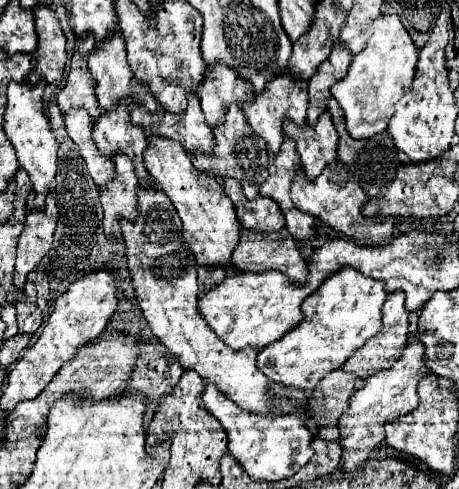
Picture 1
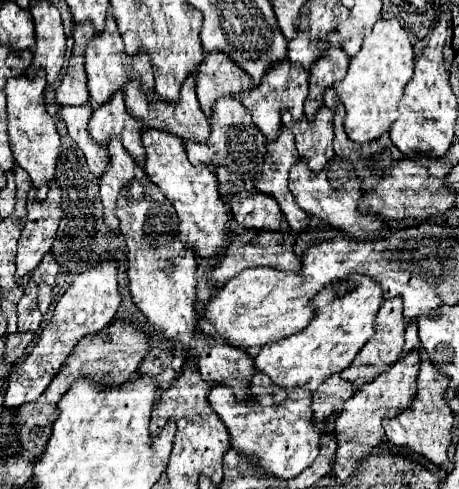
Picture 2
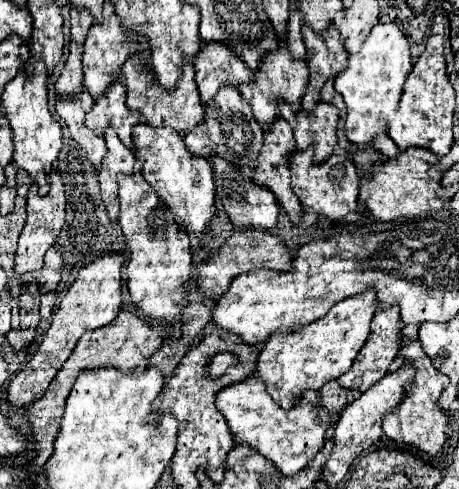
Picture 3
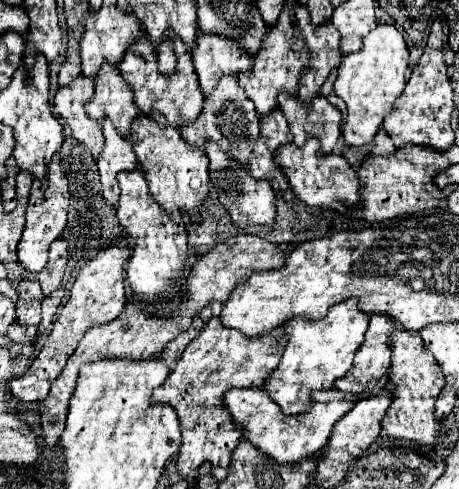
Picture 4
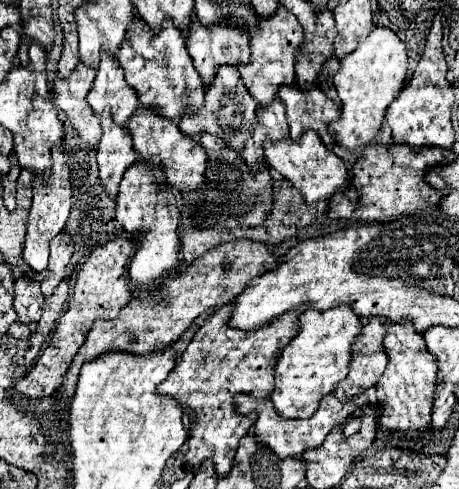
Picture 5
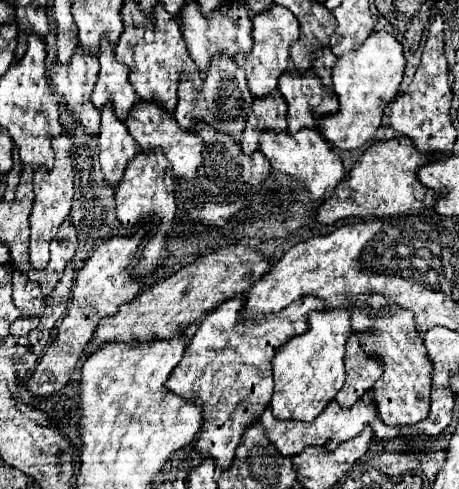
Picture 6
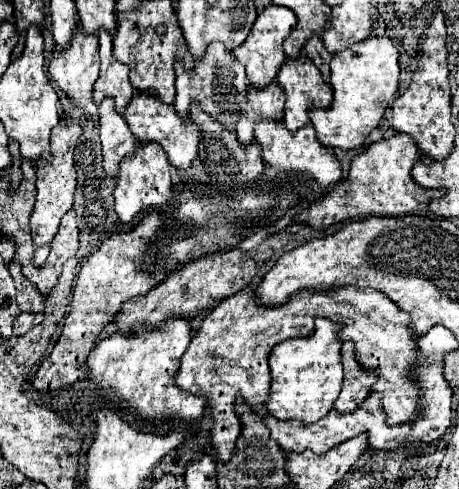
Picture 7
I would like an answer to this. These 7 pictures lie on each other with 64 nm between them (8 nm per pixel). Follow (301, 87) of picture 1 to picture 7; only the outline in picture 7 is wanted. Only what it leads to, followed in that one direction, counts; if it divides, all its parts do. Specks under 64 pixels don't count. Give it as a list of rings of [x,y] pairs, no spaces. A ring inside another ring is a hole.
[[[270,4],[268,8],[264,8],[264,10],[258,14],[258,18],[256,18],[256,22],[254,22],[254,26],[252,26],[248,38],[246,38],[246,42],[244,42],[240,48],[234,50],[236,60],[240,60],[240,62],[244,64],[248,82],[250,82],[254,88],[262,90],[262,88],[266,88],[268,84],[276,82],[278,70],[280,70],[282,64],[286,62],[286,54],[284,54],[282,44],[284,44],[284,40],[292,34],[294,28],[296,28],[296,16],[294,16],[288,8],[284,8],[284,6],[274,6],[274,4]]]

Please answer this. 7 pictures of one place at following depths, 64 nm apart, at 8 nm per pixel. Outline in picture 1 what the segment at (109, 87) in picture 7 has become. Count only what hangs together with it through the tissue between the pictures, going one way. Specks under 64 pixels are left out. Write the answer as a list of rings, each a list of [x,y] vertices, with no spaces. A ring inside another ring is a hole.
[[[122,100],[114,112],[102,112],[100,120],[94,124],[92,138],[98,146],[98,150],[112,158],[116,152],[126,154],[130,160],[138,160],[134,166],[134,172],[142,186],[152,186],[152,178],[148,176],[148,170],[140,160],[144,160],[144,150],[148,148],[146,134],[140,126],[132,126],[130,112],[126,108],[126,102]]]

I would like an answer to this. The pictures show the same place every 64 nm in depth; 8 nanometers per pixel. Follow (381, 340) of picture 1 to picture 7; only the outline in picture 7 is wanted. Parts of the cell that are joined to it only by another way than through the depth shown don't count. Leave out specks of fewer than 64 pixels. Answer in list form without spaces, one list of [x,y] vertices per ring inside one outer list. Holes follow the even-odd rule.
[[[346,340],[342,344],[342,364],[344,364],[344,382],[334,408],[354,410],[370,394],[372,384],[376,382],[376,374],[368,372],[362,364],[358,364],[352,340]]]

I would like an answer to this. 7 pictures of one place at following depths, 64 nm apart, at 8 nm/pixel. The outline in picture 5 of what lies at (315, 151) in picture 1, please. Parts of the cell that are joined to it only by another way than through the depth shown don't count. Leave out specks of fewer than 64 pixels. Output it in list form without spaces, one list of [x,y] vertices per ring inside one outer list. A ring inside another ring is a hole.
[[[280,86],[278,98],[286,106],[292,140],[300,140],[306,130],[314,130],[322,138],[324,146],[330,148],[334,144],[334,134],[328,130],[328,124],[340,118],[340,108],[326,98],[318,86],[306,92],[296,86]]]

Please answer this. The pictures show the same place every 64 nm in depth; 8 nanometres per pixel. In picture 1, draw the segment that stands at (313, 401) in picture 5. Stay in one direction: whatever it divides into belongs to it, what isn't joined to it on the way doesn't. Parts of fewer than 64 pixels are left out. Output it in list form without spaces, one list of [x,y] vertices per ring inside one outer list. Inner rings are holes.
[[[350,266],[330,274],[318,290],[302,302],[302,322],[290,328],[280,340],[260,350],[256,360],[260,372],[276,384],[312,392],[320,378],[344,364],[356,348],[380,332],[386,296],[388,292],[384,292],[384,284],[380,280],[362,276]]]

